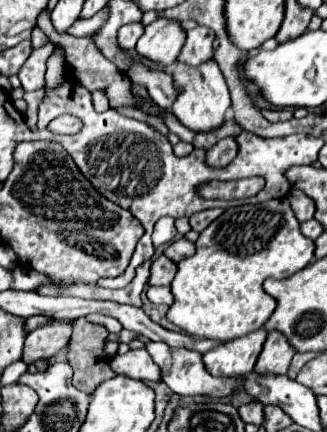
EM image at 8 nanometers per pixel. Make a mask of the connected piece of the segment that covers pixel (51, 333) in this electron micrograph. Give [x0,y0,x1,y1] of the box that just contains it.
[21,320,71,364]

